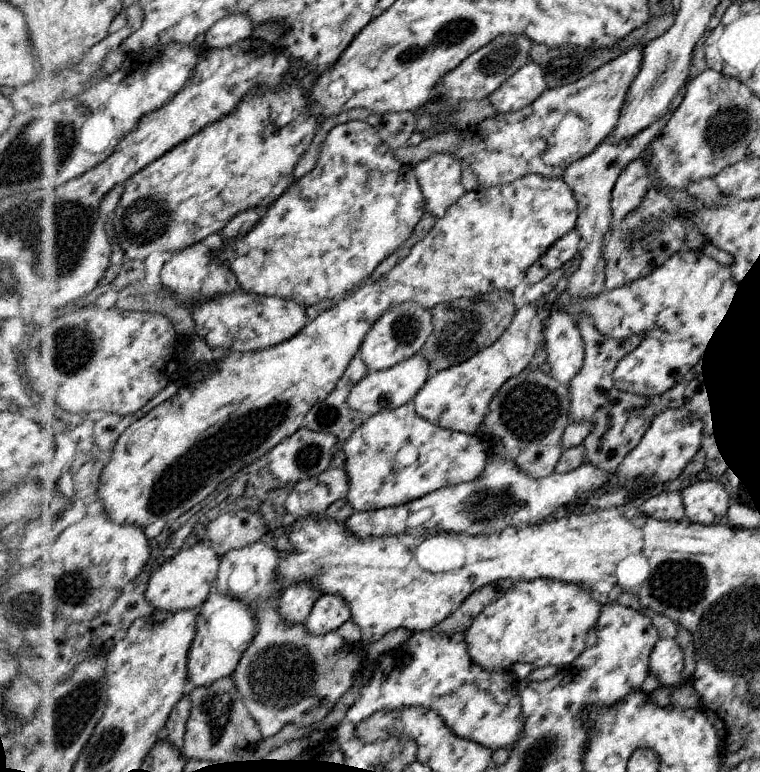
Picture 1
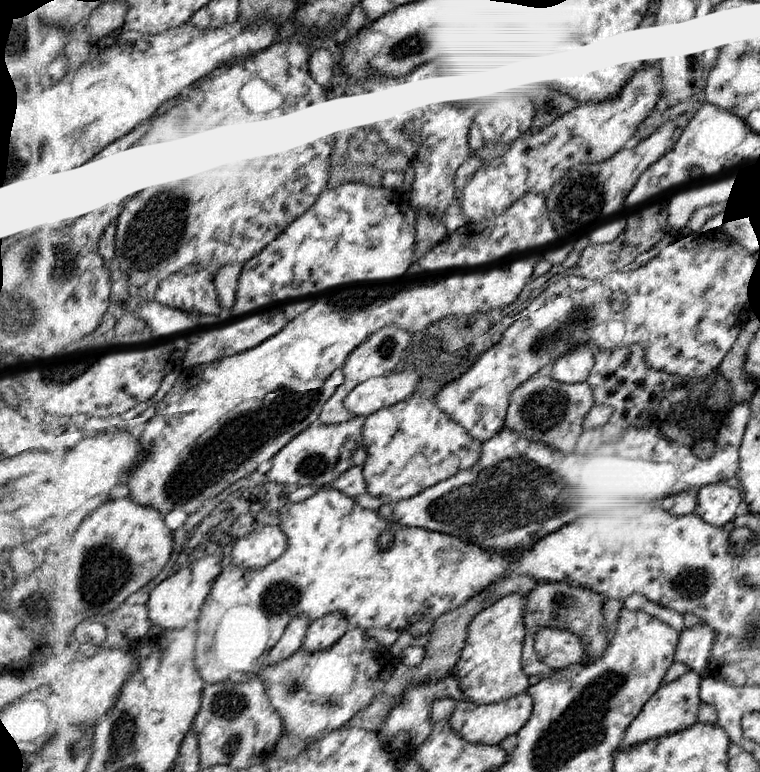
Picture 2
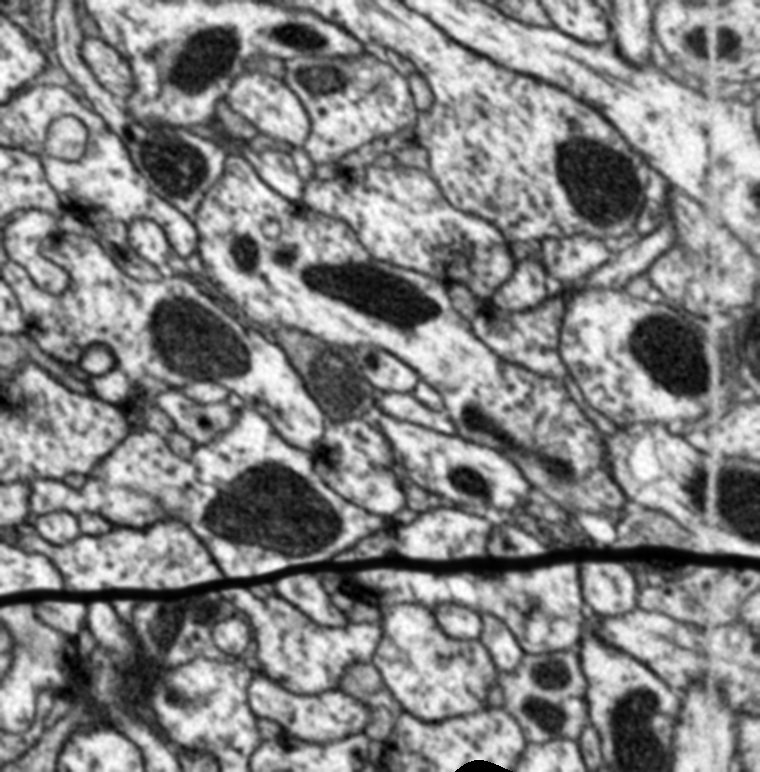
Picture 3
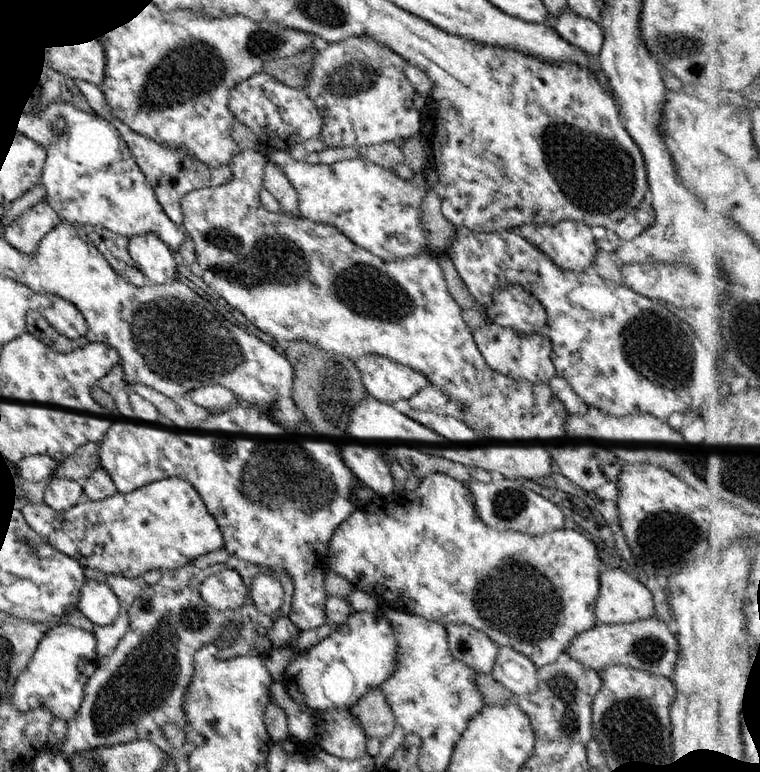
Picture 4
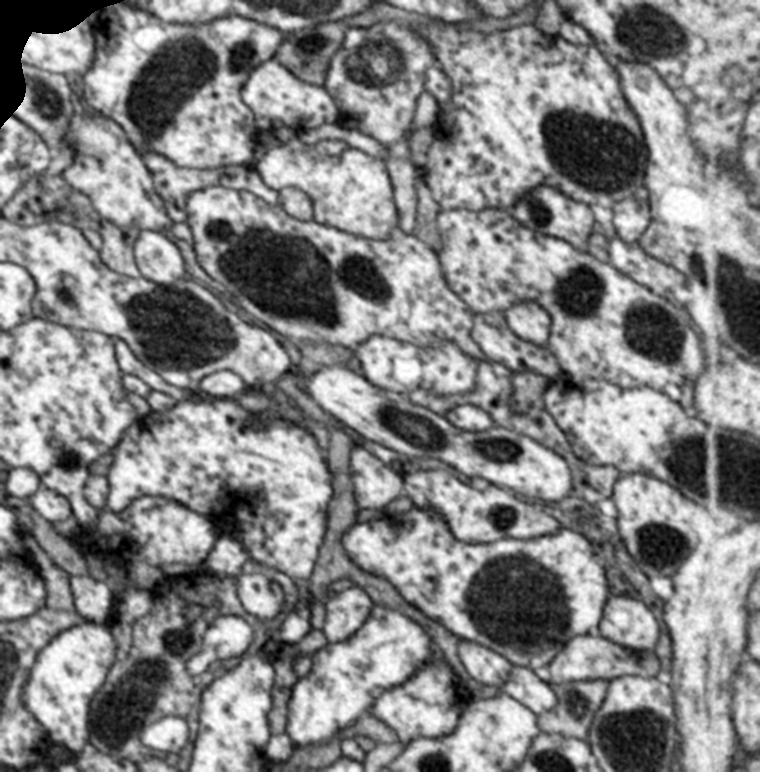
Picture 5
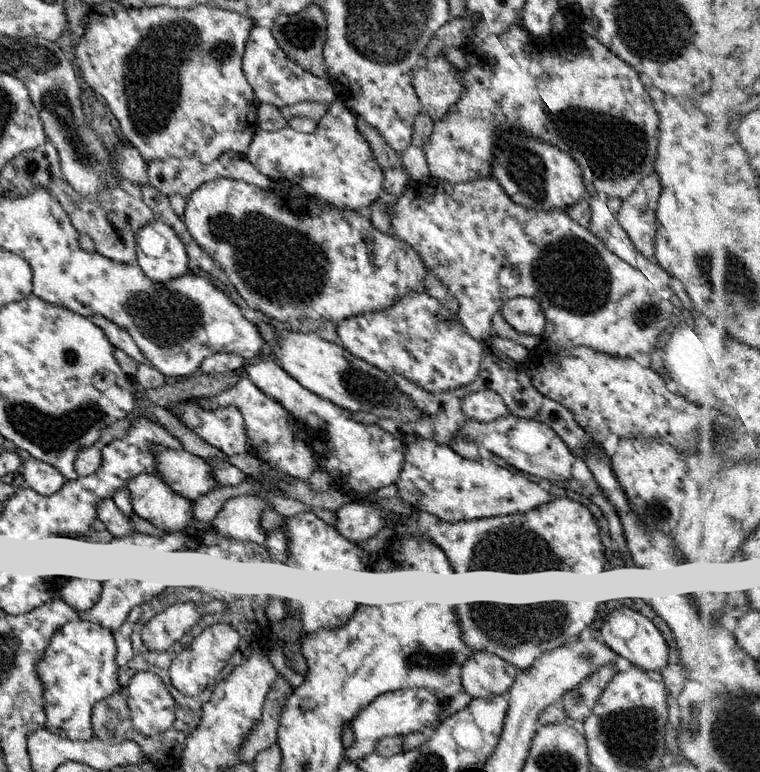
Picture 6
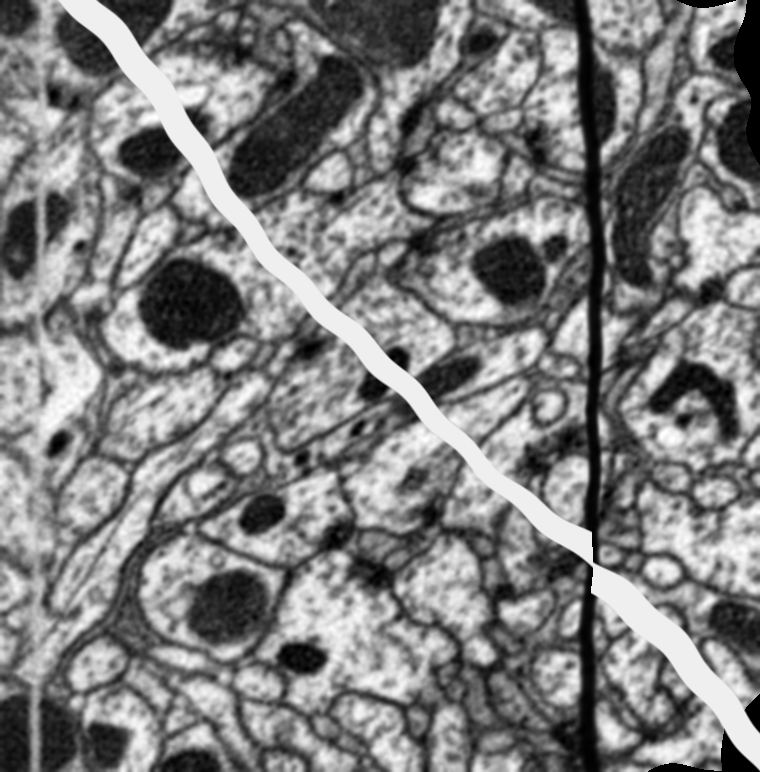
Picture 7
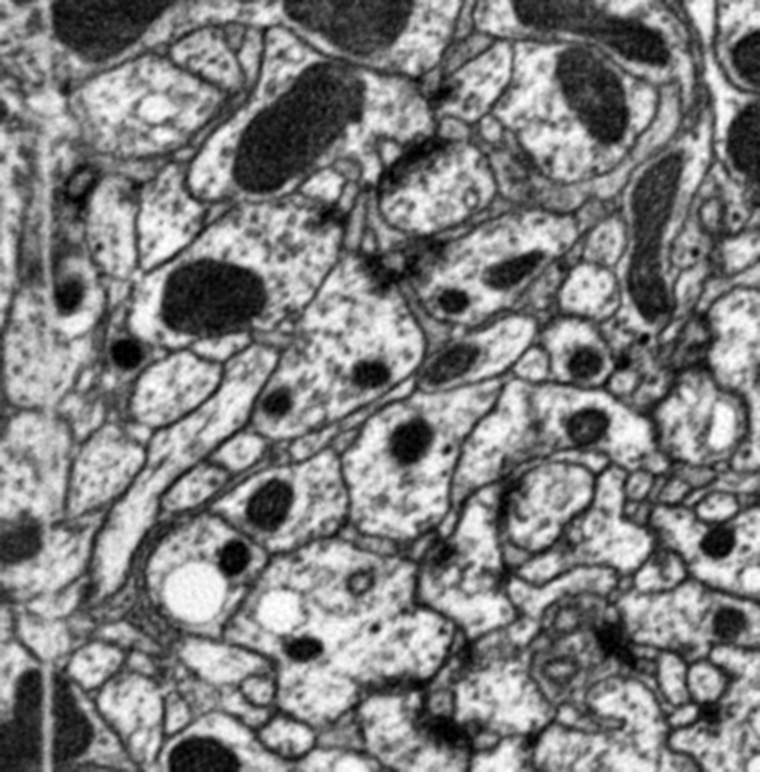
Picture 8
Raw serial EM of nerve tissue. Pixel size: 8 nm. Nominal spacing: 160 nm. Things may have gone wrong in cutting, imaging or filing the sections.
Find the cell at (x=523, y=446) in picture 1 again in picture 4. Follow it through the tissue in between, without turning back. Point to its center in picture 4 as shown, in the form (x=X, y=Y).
(x=186, y=415)

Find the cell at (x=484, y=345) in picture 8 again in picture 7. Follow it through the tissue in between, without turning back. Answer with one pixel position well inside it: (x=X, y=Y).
(x=464, y=373)

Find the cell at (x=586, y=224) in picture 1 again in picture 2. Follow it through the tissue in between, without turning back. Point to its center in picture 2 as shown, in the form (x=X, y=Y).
(x=591, y=198)

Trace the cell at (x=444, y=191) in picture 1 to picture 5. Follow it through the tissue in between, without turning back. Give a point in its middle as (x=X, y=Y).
(x=374, y=77)

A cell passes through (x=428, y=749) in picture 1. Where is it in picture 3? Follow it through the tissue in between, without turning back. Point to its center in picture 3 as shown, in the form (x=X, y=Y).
(x=315, y=763)

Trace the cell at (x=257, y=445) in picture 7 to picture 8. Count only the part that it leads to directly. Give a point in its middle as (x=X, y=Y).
(x=246, y=450)

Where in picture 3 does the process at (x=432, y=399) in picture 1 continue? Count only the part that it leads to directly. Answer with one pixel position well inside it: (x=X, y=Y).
(x=167, y=329)

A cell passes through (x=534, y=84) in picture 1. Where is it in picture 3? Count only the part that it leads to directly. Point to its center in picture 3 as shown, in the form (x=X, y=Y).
(x=267, y=104)

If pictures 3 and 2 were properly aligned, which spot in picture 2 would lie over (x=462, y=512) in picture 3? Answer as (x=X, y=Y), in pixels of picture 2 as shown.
(x=311, y=493)

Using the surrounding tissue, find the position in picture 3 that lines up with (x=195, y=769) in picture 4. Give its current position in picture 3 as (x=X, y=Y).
(x=194, y=769)

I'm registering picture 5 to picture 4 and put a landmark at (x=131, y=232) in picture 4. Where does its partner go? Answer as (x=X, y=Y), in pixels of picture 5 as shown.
(x=132, y=224)

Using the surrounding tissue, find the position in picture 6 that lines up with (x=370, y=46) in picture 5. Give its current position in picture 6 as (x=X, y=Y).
(x=363, y=24)

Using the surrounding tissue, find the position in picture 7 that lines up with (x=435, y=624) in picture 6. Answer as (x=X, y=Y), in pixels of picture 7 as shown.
(x=316, y=628)

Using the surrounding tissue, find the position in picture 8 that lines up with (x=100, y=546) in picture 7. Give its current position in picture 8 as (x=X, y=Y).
(x=110, y=534)

